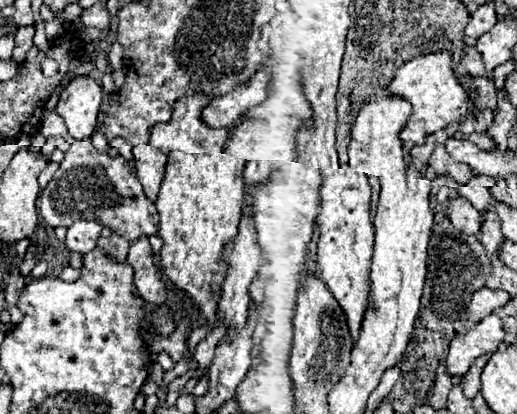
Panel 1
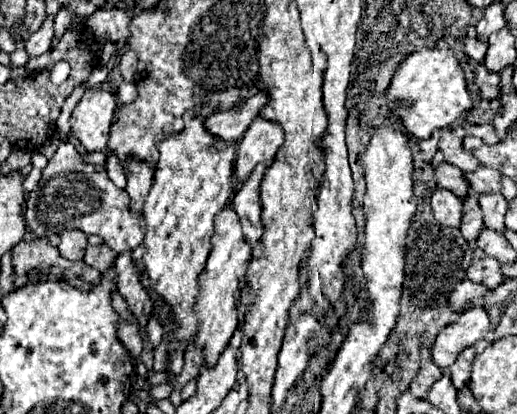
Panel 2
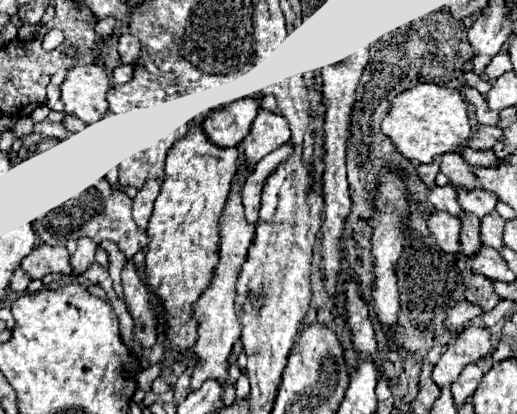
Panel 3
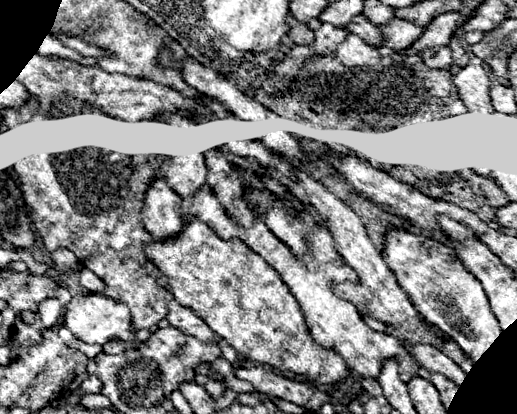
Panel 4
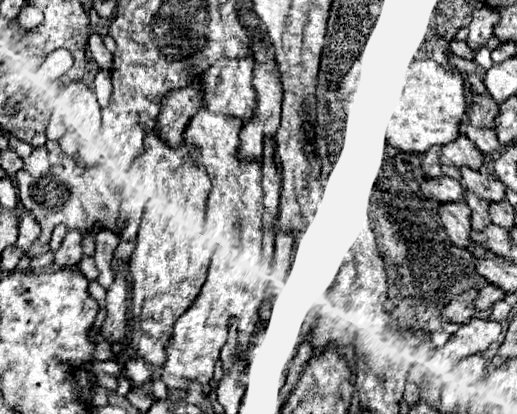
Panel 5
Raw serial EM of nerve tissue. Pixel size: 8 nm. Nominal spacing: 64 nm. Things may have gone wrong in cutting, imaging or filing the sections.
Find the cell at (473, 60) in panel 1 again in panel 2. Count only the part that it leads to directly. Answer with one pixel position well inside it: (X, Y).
(477, 49)

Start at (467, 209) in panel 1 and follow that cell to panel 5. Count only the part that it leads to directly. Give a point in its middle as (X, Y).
(455, 217)

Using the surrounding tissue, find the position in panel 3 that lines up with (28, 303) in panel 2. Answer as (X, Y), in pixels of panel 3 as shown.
(38, 308)

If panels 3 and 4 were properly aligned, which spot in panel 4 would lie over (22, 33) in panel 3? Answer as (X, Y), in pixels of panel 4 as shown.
(9, 338)

